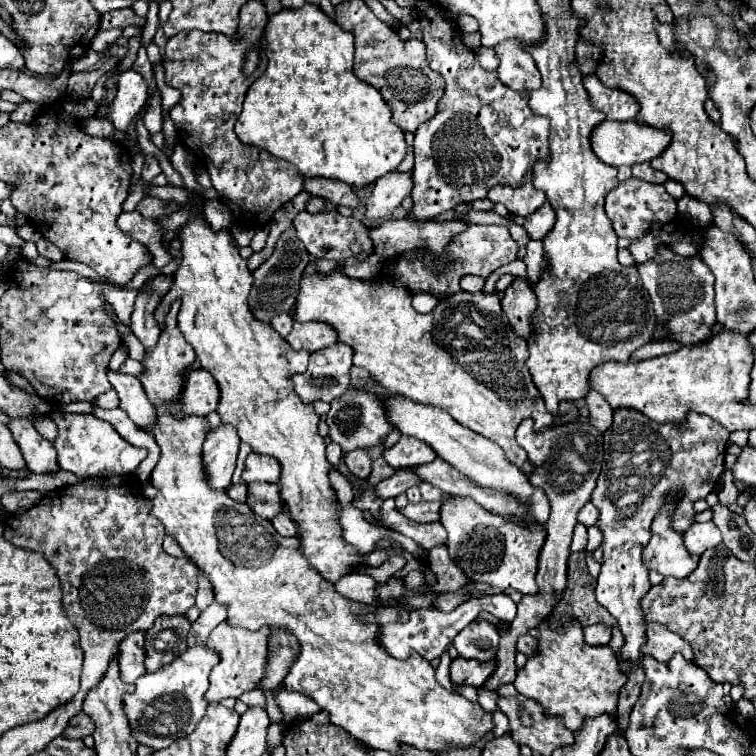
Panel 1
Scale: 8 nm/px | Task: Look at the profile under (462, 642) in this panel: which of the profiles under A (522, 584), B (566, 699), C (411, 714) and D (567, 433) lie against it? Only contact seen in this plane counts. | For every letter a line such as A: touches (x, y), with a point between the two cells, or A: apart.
A: apart
B: apart
C: apart
D: touches (497, 648)

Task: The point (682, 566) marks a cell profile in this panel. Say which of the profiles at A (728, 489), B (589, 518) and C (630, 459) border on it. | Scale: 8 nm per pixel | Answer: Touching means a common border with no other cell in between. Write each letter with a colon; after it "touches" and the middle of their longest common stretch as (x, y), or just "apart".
A: apart
B: apart
C: touches (653, 520)

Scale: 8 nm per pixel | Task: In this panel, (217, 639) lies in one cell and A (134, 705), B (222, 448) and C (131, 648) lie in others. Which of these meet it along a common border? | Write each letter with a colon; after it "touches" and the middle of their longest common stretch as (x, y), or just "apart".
A: touches (211, 670)
B: apart
C: apart

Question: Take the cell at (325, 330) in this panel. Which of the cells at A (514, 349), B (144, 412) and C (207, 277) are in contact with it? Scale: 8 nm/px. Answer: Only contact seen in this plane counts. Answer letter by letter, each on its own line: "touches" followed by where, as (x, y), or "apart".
A: touches (321, 321)
B: apart
C: touches (295, 349)

